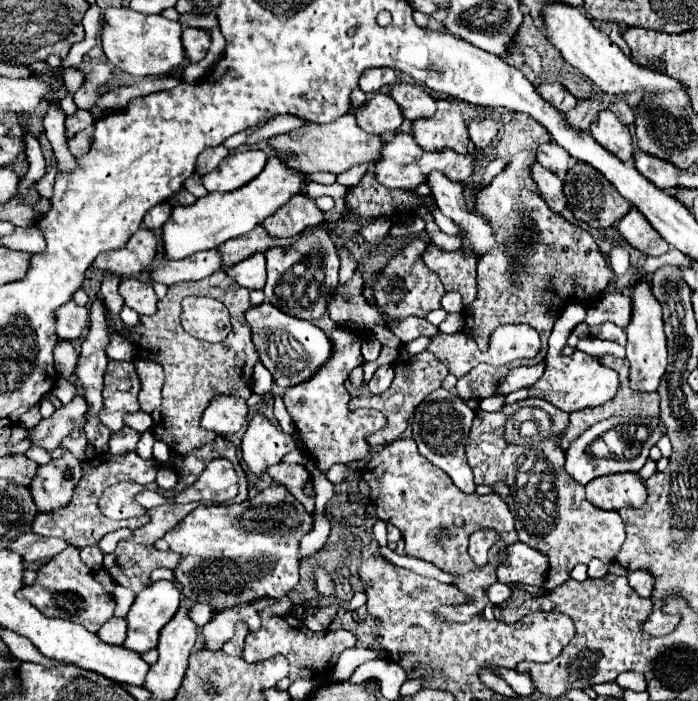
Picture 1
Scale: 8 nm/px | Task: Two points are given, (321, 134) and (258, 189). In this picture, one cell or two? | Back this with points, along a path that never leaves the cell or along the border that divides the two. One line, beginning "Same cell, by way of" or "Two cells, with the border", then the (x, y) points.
Two cells, with the border (277, 155), (285, 160), (285, 162), (288, 162), (294, 169), (300, 170), (308, 176)

